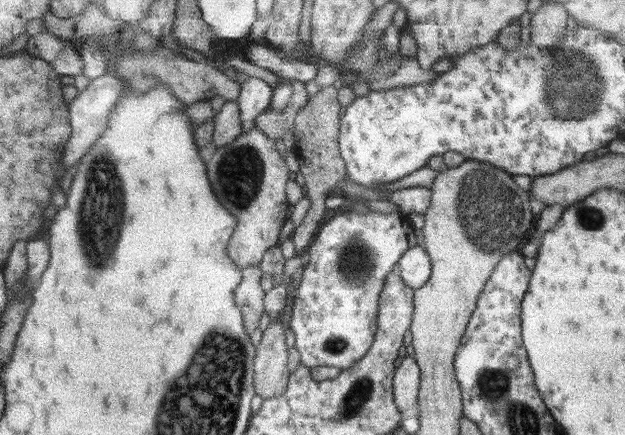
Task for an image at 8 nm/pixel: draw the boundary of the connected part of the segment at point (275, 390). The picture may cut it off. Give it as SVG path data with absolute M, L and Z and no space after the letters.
M272 319L257 348L256 393L264 400L284 395L291 379L284 328L280 319Z

